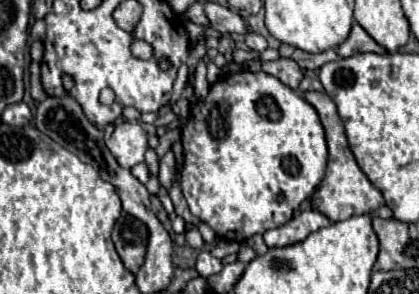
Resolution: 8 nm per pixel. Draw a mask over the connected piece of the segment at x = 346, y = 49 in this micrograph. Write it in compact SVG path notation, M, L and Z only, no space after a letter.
M355 22L353 28L351 28L351 34L349 38L337 48L337 54L339 58L349 58L353 54L359 54L359 52L375 52L375 54L385 54L385 50Z

